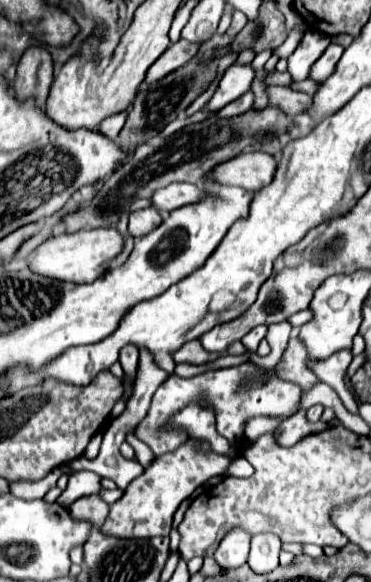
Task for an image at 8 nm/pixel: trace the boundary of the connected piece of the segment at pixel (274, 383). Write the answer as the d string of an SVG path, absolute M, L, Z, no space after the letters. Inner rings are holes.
M253 364L211 370L193 378L179 378L177 374L171 374L155 392L149 414L139 422L135 434L153 450L155 456L173 452L177 446L189 440L189 434L185 434L185 430L173 430L173 426L169 426L169 418L173 418L177 410L183 410L191 402L197 402L199 406L213 406L213 412L217 414L217 432L221 436L225 436L229 442L241 442L241 438L245 438L245 422L249 422L249 418L267 416L287 420L297 412L297 398L301 398L301 388L297 384L281 380L273 376L273 370L259 370ZM253 374L267 374L265 386L243 390L243 382Z

